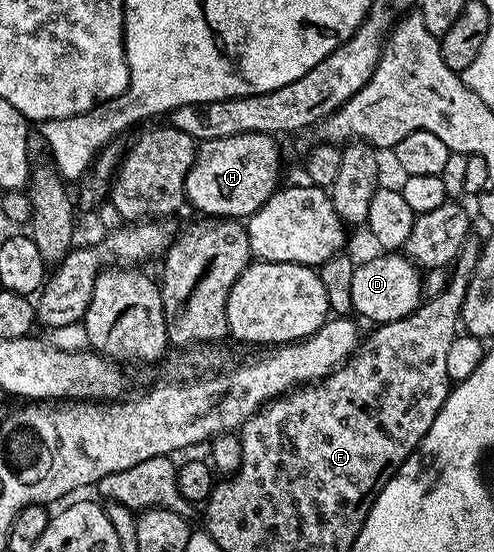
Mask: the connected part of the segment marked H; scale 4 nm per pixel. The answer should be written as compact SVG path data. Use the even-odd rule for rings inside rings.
M247 132L246 134L234 134L230 138L218 138L217 140L203 141L196 149L196 160L190 166L190 174L186 174L186 186L184 187L184 195L189 205L194 207L208 218L247 218L262 207L269 198L276 193L281 187L280 181L280 148L276 145L277 137L267 132Z

